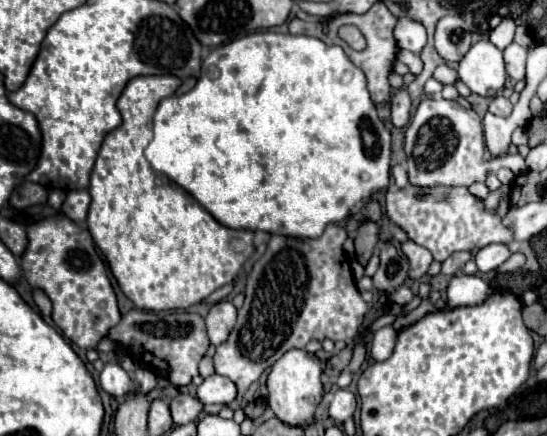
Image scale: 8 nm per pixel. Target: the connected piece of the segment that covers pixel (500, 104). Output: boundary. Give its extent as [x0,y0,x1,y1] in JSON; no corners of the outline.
[489,96,513,116]

